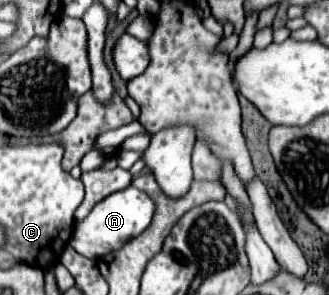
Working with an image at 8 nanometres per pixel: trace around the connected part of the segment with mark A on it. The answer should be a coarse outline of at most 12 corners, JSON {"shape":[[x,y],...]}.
{"shape":[[129,185],[97,203],[69,243],[97,259],[151,225],[155,201]]}

